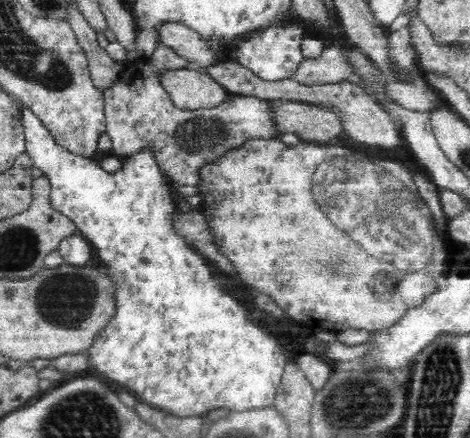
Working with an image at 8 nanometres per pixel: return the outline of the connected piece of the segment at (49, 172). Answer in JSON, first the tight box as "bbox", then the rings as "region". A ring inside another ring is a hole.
{"bbox":[22,109,290,418],"region":[[[23,109],[22,116],[25,129],[24,138],[26,139],[25,153],[30,155],[34,166],[40,168],[43,175],[50,181],[51,204],[58,212],[72,220],[77,226],[77,233],[96,248],[98,258],[104,264],[105,272],[115,288],[116,302],[113,319],[96,333],[92,346],[84,352],[89,358],[89,366],[92,366],[98,374],[110,378],[112,382],[118,382],[123,390],[134,395],[139,402],[148,403],[150,406],[172,413],[177,417],[186,418],[222,408],[242,412],[242,410],[252,408],[274,407],[274,400],[276,400],[276,394],[282,380],[284,366],[290,362],[284,355],[284,348],[280,346],[278,339],[268,334],[266,329],[250,322],[252,318],[249,316],[250,313],[246,310],[246,307],[242,306],[234,296],[220,288],[216,275],[212,274],[212,268],[208,266],[208,260],[200,255],[194,246],[184,242],[184,239],[176,234],[176,231],[172,230],[172,218],[174,214],[180,212],[176,202],[174,202],[175,184],[170,183],[168,178],[165,178],[164,171],[160,171],[160,167],[156,166],[156,159],[152,156],[152,150],[140,151],[139,154],[121,158],[122,166],[119,171],[104,171],[99,164],[90,158],[74,154],[66,148],[58,146],[49,131],[41,124],[39,118],[32,114],[32,111]]]}

